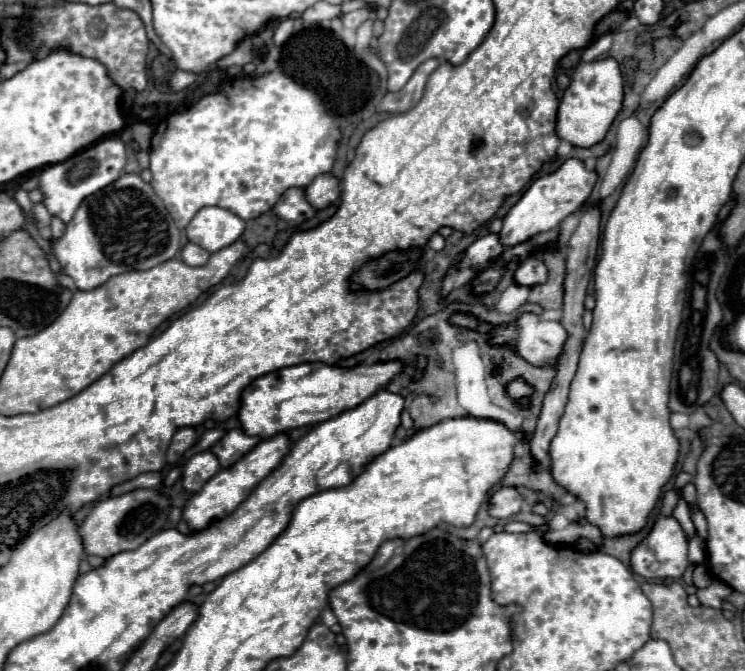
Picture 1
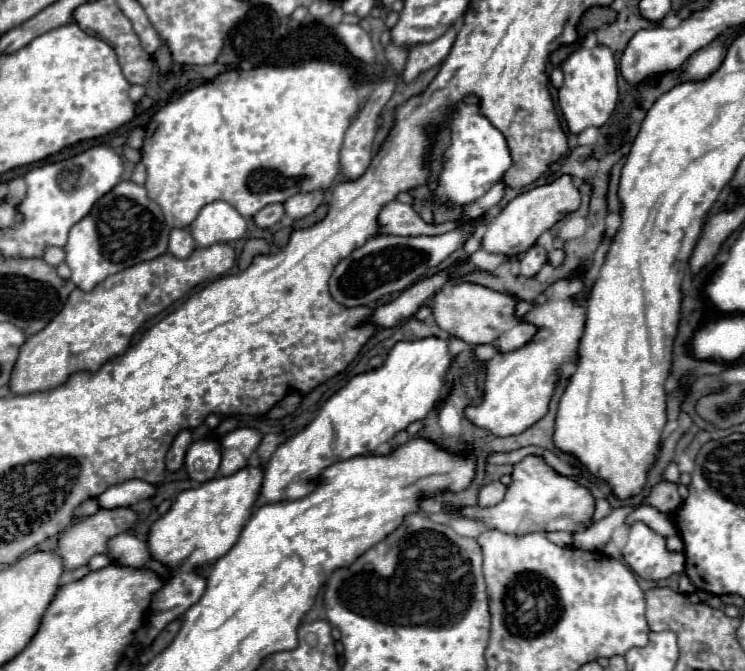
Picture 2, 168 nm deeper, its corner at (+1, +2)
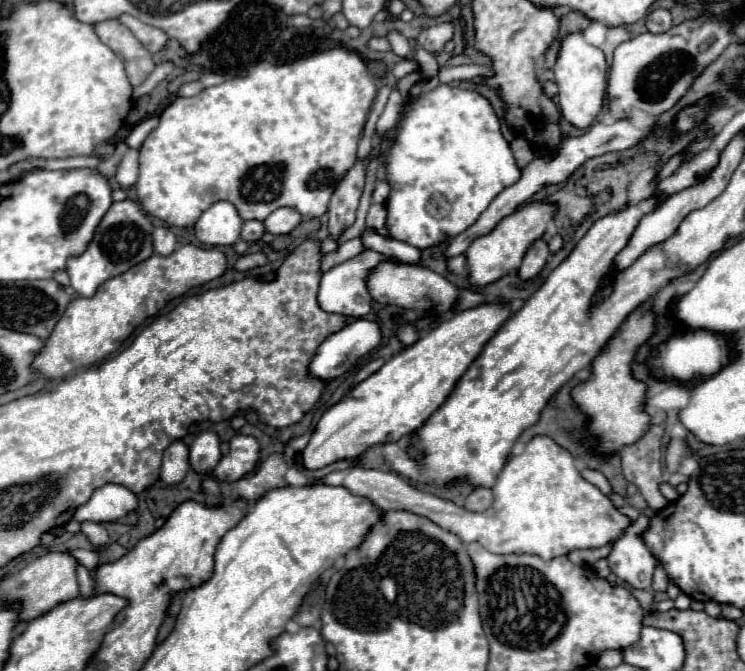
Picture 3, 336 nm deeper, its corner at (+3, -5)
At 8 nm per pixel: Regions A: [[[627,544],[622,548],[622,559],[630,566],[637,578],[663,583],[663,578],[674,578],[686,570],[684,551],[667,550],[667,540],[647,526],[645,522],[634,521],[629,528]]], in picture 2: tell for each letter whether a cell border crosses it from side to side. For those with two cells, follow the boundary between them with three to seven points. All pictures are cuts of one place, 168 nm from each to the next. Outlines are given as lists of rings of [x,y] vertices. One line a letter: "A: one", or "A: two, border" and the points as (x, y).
A: one

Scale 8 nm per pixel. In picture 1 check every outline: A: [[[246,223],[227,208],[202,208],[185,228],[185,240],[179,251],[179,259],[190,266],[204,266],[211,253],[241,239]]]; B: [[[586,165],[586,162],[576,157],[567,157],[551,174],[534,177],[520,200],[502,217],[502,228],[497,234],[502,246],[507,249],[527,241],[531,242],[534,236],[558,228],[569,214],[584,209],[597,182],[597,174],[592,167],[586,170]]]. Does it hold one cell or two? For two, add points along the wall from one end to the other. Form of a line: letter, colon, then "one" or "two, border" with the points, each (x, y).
A: two, border (185, 240), (197, 243), (210, 253)
B: one

